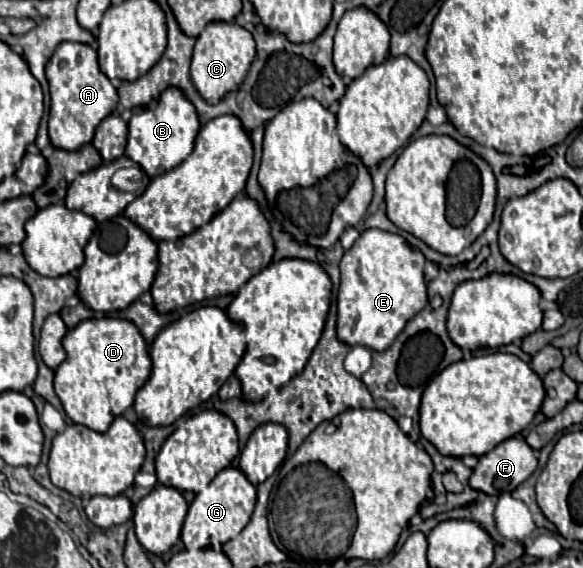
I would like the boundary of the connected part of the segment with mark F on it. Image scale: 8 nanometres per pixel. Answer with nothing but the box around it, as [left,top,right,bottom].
[469,437,536,495]

